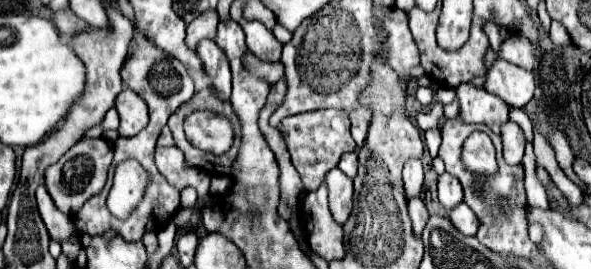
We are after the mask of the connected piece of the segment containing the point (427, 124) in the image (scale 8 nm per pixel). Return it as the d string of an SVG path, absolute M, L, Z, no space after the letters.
M435 102L431 112L428 113L418 113L415 116L415 122L421 130L429 130L429 128L437 128L443 120L443 104L441 102Z

